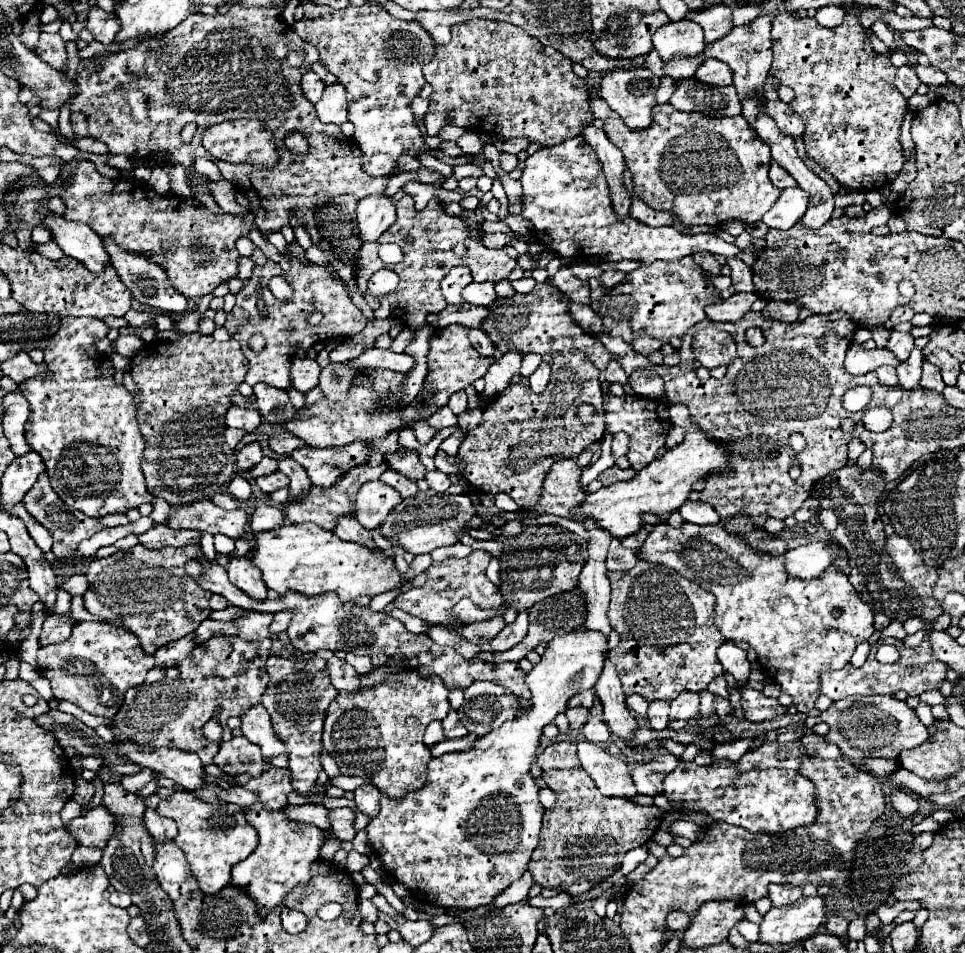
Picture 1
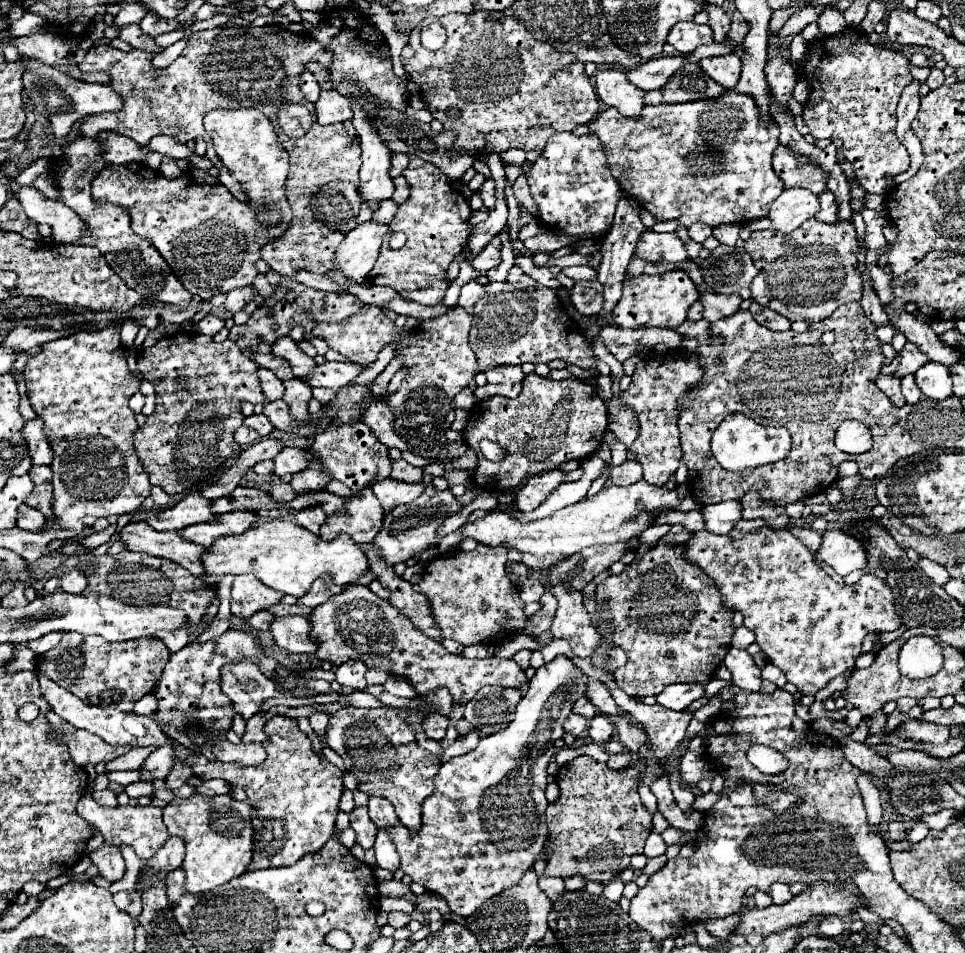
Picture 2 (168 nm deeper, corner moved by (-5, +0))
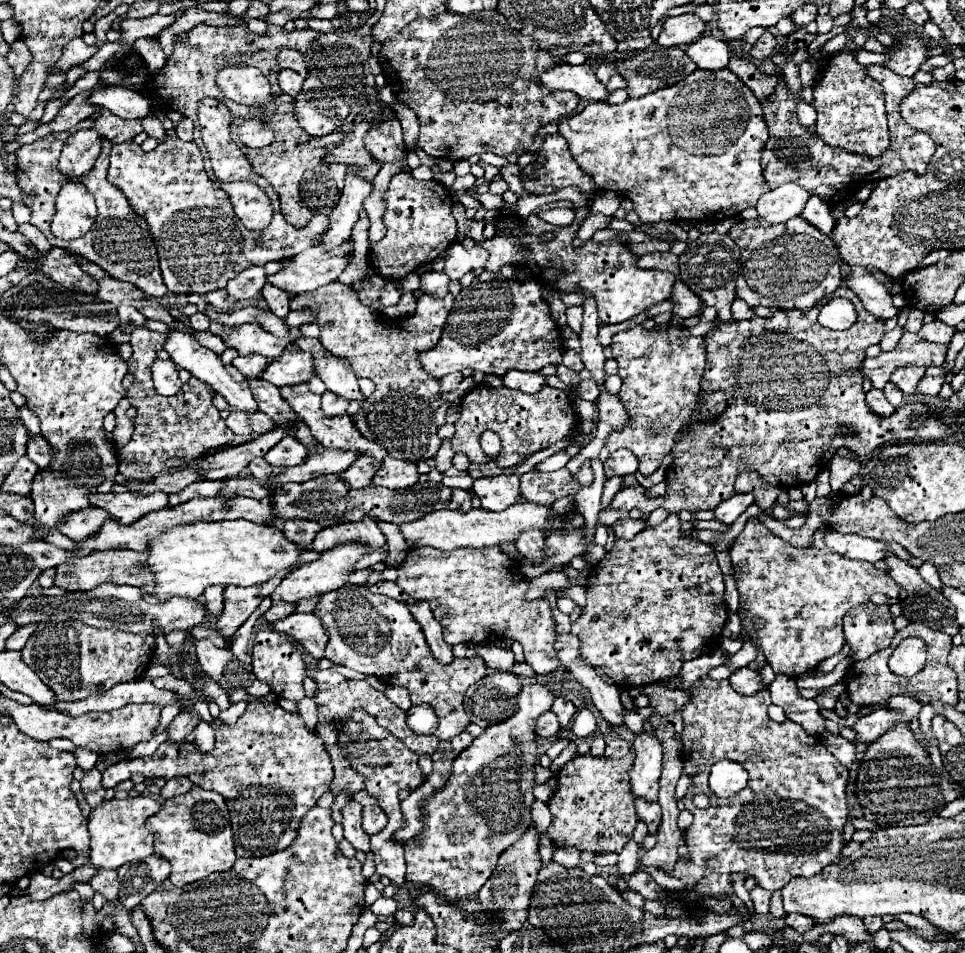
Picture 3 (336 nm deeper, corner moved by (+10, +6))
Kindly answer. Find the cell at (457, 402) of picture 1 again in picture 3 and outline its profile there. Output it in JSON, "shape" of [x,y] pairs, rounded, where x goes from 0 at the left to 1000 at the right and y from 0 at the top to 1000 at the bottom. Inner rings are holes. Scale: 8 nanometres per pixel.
{"shape":[[[466,391],[466,393],[460,393],[460,396],[456,398],[458,412],[466,412],[466,410],[470,410],[479,398],[481,398],[479,391]]]}

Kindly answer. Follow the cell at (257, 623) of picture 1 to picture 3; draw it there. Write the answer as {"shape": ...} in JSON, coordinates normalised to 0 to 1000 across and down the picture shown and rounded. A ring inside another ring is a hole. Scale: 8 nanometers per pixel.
{"shape":[[[303,643],[303,645],[282,654],[280,660],[294,664],[294,666],[303,668],[305,673],[309,673],[317,681],[317,685],[323,687],[325,692],[336,689],[336,679],[338,679],[340,666],[336,662],[336,656],[332,654],[332,650],[325,643]]]}

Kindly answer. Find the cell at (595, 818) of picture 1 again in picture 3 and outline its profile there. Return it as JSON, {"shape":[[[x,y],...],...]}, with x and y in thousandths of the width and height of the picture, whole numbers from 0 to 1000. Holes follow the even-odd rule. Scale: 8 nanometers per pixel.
{"shape":[[[657,790],[645,796],[597,792],[576,811],[578,826],[568,841],[572,853],[568,878],[578,891],[597,889],[599,893],[613,893],[618,897],[645,893],[659,866],[657,834],[651,820],[655,803]]]}

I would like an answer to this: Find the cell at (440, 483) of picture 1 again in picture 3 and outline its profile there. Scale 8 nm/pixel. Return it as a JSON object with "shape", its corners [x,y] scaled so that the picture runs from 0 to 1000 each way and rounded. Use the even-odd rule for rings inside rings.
{"shape":[[[460,461],[458,467],[456,467],[456,471],[454,471],[454,475],[452,475],[452,480],[450,480],[452,492],[454,492],[456,496],[460,496],[462,492],[466,492],[466,490],[468,490],[468,480],[470,480],[468,465],[466,465],[466,461]]]}

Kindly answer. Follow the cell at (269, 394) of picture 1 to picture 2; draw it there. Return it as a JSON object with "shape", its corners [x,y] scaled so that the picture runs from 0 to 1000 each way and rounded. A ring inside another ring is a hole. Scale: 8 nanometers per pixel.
{"shape":[[[268,387],[268,400],[270,400],[270,408],[275,412],[275,417],[279,421],[287,421],[293,417],[295,412],[295,406],[293,402],[285,396],[283,389],[277,389],[277,387]]]}

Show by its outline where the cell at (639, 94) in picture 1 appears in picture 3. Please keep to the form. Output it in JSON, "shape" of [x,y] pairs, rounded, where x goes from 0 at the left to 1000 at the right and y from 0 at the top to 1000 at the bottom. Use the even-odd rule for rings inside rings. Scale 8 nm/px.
{"shape":[[[578,68],[572,75],[560,79],[560,85],[578,95],[595,95],[607,106],[630,106],[630,93],[618,83],[616,70],[605,68]]]}

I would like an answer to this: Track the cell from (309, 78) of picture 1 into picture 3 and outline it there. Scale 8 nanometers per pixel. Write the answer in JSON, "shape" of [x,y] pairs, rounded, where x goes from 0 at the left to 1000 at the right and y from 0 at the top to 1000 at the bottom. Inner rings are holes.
{"shape":[[[292,72],[290,79],[288,79],[288,89],[290,89],[290,93],[292,93],[294,98],[298,98],[301,102],[307,102],[307,100],[311,98],[313,87],[315,87],[315,83],[313,83],[307,75],[303,75],[303,72]]]}

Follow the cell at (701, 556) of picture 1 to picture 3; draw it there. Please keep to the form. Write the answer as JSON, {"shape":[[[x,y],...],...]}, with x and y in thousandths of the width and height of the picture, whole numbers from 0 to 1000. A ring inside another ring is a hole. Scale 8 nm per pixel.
{"shape":[[[775,545],[771,557],[761,566],[754,576],[763,614],[767,620],[767,645],[769,658],[775,664],[775,673],[788,681],[802,702],[804,708],[817,708],[821,712],[844,704],[854,692],[866,687],[875,677],[873,666],[873,647],[887,635],[902,633],[906,622],[916,622],[920,626],[928,626],[933,616],[916,601],[910,599],[904,591],[897,589],[875,589],[875,584],[866,584],[866,580],[858,580],[858,576],[844,574],[823,574],[808,563],[804,563],[790,547]],[[788,645],[794,654],[790,660],[783,660],[779,650]]]}

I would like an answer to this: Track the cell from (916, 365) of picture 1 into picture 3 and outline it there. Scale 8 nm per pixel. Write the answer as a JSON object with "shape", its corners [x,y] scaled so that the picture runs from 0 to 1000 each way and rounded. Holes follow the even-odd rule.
{"shape":[[[920,400],[920,402],[918,402],[918,406],[916,406],[916,414],[920,417],[920,421],[922,421],[926,427],[933,427],[933,425],[935,425],[937,412],[933,412],[933,408],[931,408],[924,400]]]}

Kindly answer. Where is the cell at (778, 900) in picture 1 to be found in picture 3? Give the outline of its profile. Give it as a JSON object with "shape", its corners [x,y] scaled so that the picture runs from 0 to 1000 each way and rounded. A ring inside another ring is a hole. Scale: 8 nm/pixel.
{"shape":[[[781,931],[777,935],[777,941],[779,941],[781,950],[783,950],[783,958],[792,958],[794,960],[798,956],[798,937],[794,933]]]}

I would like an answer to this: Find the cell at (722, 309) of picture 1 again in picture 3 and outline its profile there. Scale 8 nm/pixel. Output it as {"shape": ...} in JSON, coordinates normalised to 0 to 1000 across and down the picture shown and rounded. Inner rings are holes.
{"shape":[[[707,295],[698,297],[694,314],[698,318],[696,328],[707,335],[715,335],[715,333],[723,331],[723,326],[730,322],[730,316],[725,316],[725,312],[721,312],[721,307],[717,307]]]}

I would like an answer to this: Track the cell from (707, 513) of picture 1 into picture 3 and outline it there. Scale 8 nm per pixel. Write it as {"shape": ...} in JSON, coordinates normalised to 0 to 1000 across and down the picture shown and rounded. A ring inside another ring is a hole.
{"shape":[[[763,517],[763,519],[759,519],[759,522],[750,524],[750,526],[746,526],[738,536],[740,536],[740,540],[742,540],[744,547],[756,551],[756,549],[763,547],[763,542],[765,542],[767,538],[773,536],[773,532],[775,532],[777,528],[781,528],[781,519],[779,519],[779,517],[773,517],[773,519],[765,519],[765,517]]]}

